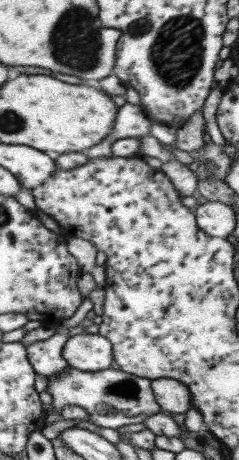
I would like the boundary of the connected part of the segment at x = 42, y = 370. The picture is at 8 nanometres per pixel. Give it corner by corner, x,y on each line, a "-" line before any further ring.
84,298
70,318
64,319
58,326
55,326
52,336
45,340
33,342
25,348
28,363
36,375
50,379
60,375
64,368
68,370
69,366
61,358
61,349
68,339
69,328
78,325
88,310
92,310
92,302

